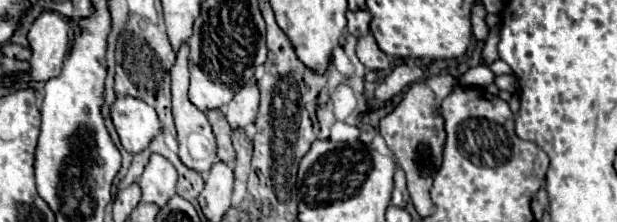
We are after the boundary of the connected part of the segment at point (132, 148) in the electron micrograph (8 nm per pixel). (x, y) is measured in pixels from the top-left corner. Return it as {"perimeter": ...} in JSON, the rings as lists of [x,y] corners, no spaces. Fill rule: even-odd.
{"perimeter":[[[120,97],[112,105],[110,113],[122,147],[132,155],[144,151],[150,141],[162,131],[162,123],[156,111],[140,99]]]}

